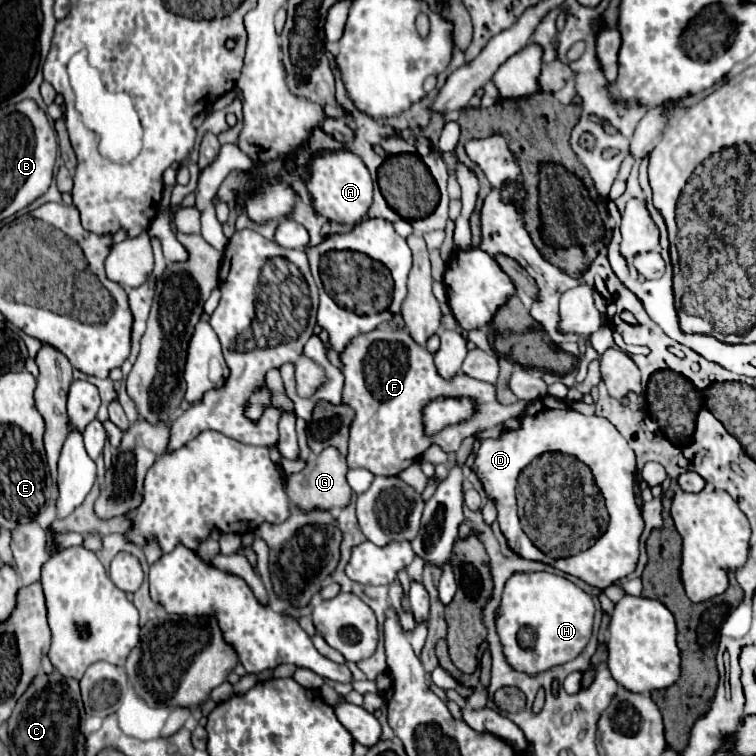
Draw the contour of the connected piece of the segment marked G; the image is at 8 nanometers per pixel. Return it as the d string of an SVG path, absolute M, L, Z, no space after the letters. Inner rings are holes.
M325 448L321 454L311 456L307 466L293 476L287 476L285 480L285 492L295 508L301 508L301 512L311 512L313 508L321 510L335 510L335 508L345 508L351 500L351 486L345 480L347 474L347 462L345 458L337 452L337 448Z

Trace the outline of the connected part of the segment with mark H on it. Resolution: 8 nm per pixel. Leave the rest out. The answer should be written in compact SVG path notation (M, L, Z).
M517 572L505 582L501 608L497 610L497 632L507 662L527 674L565 664L585 648L593 626L593 598L571 580L551 572Z

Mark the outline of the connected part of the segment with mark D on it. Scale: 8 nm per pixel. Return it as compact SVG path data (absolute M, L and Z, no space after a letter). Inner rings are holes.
M545 396L537 402L531 402L525 408L519 430L513 432L507 430L497 440L481 442L481 448L475 458L475 470L485 486L487 496L493 498L497 504L501 532L507 536L509 546L519 556L529 560L549 562L557 570L577 576L597 588L607 588L615 580L625 578L635 570L639 558L639 534L643 532L645 526L635 500L635 454L629 448L627 440L615 430L615 426L609 420L599 416L583 416L573 408L569 408L565 402ZM543 452L563 452L587 464L595 476L595 484L599 486L611 516L607 532L589 550L559 560L545 558L545 554L523 532L517 516L517 500L515 500L517 476L527 464L531 464Z

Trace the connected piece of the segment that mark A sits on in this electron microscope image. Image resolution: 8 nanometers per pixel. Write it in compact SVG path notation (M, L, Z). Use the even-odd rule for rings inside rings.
M347 150L325 152L325 154L319 154L309 168L311 168L311 174L307 178L307 188L311 192L313 206L317 212L341 224L355 224L365 216L367 208L373 202L373 182L371 182L369 170L365 168L359 156Z

